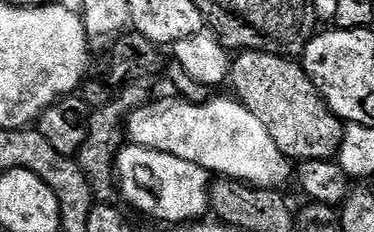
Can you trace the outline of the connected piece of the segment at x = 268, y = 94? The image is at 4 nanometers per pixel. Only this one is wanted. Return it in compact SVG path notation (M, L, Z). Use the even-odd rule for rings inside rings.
M258 51L237 52L230 65L230 85L236 88L238 100L258 115L262 127L270 131L270 139L293 162L330 161L339 154L344 125L324 102L299 60Z

